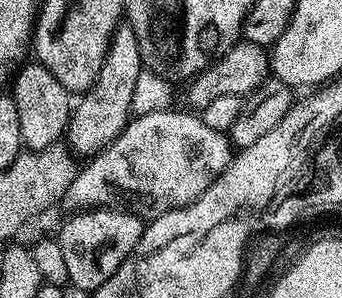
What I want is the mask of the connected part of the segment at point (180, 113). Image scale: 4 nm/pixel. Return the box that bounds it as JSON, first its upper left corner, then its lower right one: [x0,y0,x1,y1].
[61,109,235,220]

